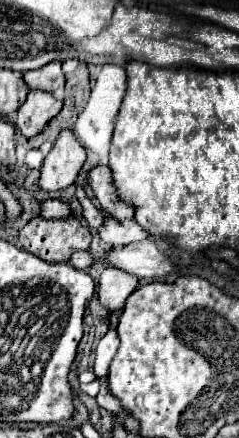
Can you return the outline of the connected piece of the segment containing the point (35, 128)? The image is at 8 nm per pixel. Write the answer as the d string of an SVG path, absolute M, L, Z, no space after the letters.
M30 91L24 105L16 113L16 127L24 137L34 137L54 115L58 115L60 109L62 101L52 93Z

